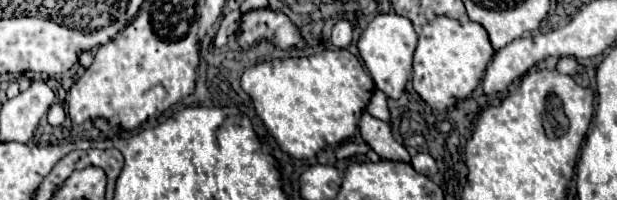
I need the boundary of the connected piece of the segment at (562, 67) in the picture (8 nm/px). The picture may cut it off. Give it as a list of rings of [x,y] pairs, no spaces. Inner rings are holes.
[[[561,57],[561,59],[557,59],[557,65],[555,65],[555,69],[559,71],[559,73],[567,73],[567,75],[573,75],[573,73],[579,73],[579,71],[583,71],[583,65],[579,65],[575,59],[571,59],[571,57]]]

